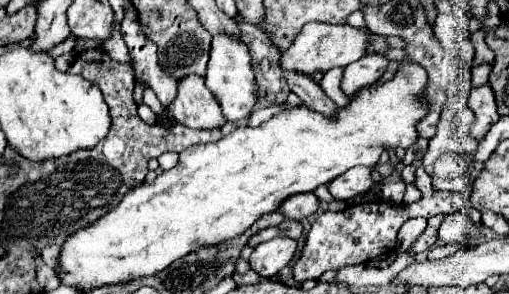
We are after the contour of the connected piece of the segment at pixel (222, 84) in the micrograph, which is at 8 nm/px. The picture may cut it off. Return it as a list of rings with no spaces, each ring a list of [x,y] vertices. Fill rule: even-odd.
[[[228,33],[212,35],[210,61],[204,79],[206,79],[206,87],[216,95],[222,113],[228,121],[240,121],[250,115],[256,103],[256,83],[254,83],[254,69],[250,65],[250,53],[248,47],[242,43],[242,39],[236,39],[236,35],[228,35]]]

